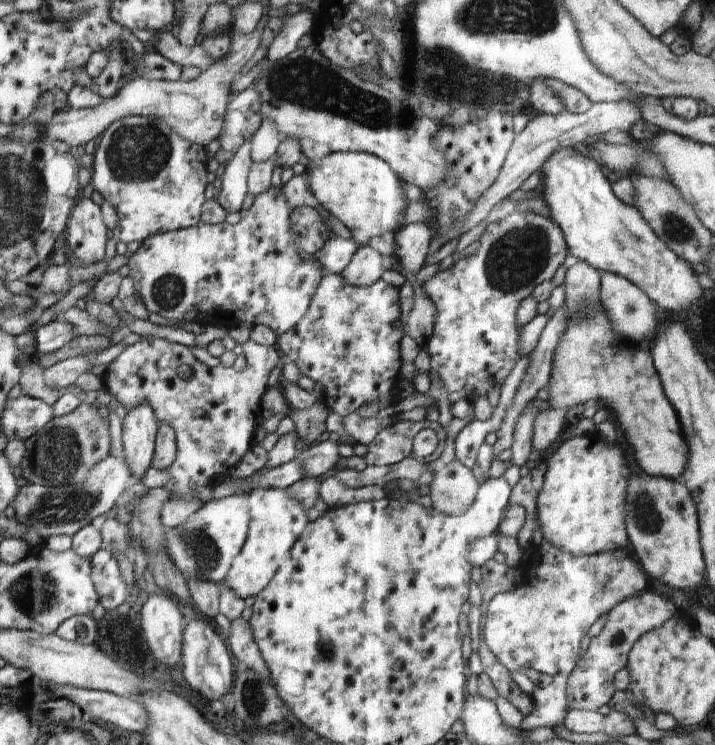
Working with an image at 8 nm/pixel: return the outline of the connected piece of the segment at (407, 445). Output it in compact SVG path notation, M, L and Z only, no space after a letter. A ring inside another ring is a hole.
M423 419L418 422L397 421L381 430L368 445L368 451L363 456L368 465L386 466L396 464L412 452L412 440L420 430L432 428L438 437L438 445L434 452L424 462L439 460L447 440L447 432L438 421Z

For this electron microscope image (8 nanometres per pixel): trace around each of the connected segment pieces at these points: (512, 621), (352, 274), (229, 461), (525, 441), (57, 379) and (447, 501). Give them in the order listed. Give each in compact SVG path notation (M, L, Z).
M538 522L526 549L523 550L526 560L520 563L522 581L513 591L498 593L490 600L481 632L490 652L510 671L520 690L531 696L533 710L524 717L521 729L554 728L563 723L570 710L566 698L566 683L568 675L576 666L581 638L602 614L610 612L616 604L634 596L636 592L646 590L646 586L651 583L648 583L648 576L638 566L638 562L628 558L629 555L625 553L608 551L574 556L552 546L541 534Z
M364 245L358 247L341 275L352 286L367 287L380 279L383 272L381 254Z
M148 337L148 340L128 345L106 368L102 378L104 387L119 404L129 411L148 403L159 424L166 421L174 429L176 460L166 469L169 479L164 486L174 494L171 498L194 498L194 489L213 488L217 479L230 476L244 454L254 446L252 432L261 418L261 398L266 392L270 371L281 363L281 353L276 345L259 345L248 340L243 343L243 355L247 362L244 370L235 371L232 367L220 365L208 367L199 362L187 346Z
M530 402L518 417L513 434L513 443L510 447L512 457L508 463L509 465L516 465L524 469L528 456L532 452L533 424L538 413Z
M82 355L58 361L56 364L43 369L43 381L46 386L55 391L60 388L74 385L74 381L84 372L88 372L92 367L88 364L88 359L93 355Z
M453 460L447 465L442 465L434 473L434 479L428 480L429 496L432 506L439 513L445 515L459 515L463 513L474 502L476 491L479 489L476 474L465 467L460 461Z

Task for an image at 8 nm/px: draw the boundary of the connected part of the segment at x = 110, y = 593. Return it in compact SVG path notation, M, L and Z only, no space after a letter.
M99 550L90 558L91 579L94 583L99 602L107 612L122 606L124 598L130 596L128 589L121 579L119 564L112 551Z

